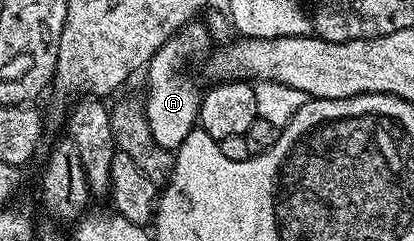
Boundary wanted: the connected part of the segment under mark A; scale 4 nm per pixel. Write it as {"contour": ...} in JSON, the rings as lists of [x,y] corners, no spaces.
{"contour":[[[193,20],[173,35],[147,64],[148,92],[144,95],[145,117],[148,118],[148,128],[156,144],[170,151],[176,150],[197,125],[201,104],[200,88],[197,88],[195,82],[184,72],[186,58],[205,55],[211,47],[209,44],[210,34],[207,28],[200,20]]]}

